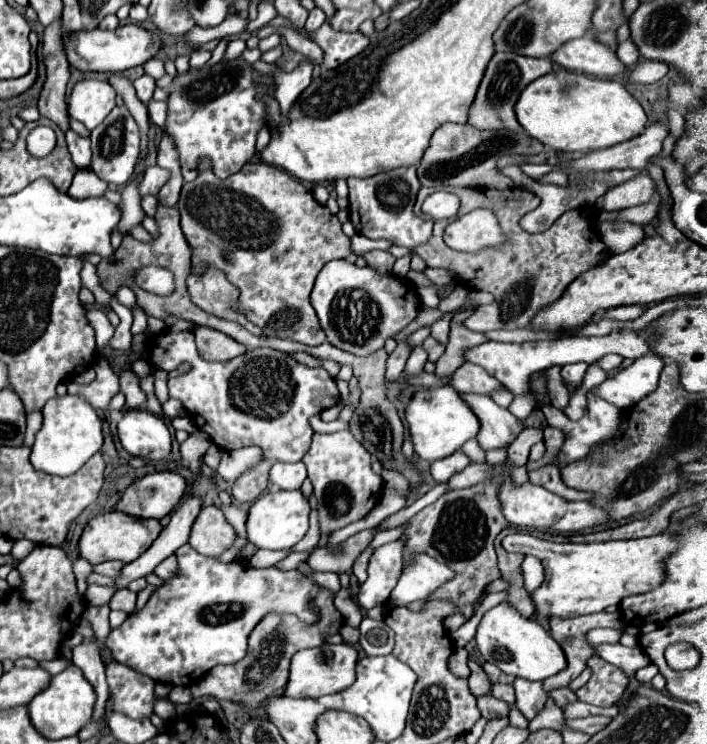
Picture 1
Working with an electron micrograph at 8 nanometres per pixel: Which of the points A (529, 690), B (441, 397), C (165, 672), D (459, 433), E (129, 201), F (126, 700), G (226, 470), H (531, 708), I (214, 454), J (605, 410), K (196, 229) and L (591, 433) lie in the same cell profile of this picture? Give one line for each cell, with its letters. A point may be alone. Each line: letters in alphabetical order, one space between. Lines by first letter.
A H
B D
C
E
F
G
I
J L
K

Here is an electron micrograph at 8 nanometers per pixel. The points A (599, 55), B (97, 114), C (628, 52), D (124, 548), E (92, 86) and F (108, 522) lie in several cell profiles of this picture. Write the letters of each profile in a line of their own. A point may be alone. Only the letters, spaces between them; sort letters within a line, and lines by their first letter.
A
B E
C
D F

